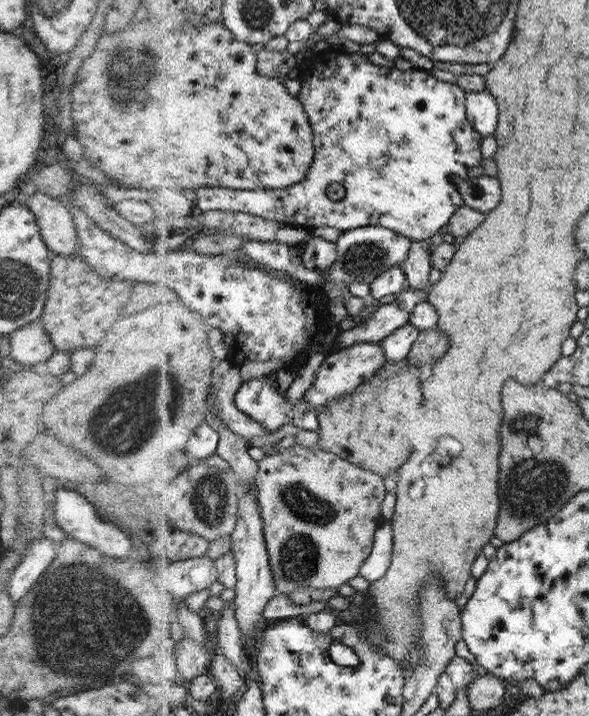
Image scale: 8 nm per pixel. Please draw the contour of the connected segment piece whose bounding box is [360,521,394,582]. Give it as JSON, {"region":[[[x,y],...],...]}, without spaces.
{"region":[[[387,521],[376,532],[374,551],[369,561],[364,563],[360,574],[373,582],[384,578],[393,564],[394,558],[394,525]]]}

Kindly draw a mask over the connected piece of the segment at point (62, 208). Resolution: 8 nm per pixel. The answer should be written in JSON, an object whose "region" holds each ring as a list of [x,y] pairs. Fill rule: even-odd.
{"region":[[[35,191],[24,203],[35,216],[51,259],[58,255],[78,254],[79,242],[72,213],[61,198]]]}

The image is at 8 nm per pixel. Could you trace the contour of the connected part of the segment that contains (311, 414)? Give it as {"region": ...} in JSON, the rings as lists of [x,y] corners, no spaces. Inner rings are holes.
{"region":[[[267,376],[244,383],[236,395],[236,400],[237,405],[253,419],[261,422],[269,433],[280,430],[280,427],[286,424],[294,424],[306,430],[319,431],[321,428],[321,419],[313,404],[310,404],[305,398],[300,402],[291,402],[289,392],[280,392],[278,381],[270,381]]]}

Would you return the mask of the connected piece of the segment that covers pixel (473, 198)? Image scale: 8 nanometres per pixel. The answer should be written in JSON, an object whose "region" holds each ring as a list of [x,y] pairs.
{"region":[[[482,175],[459,183],[465,205],[474,210],[490,212],[500,202],[500,184],[496,178]]]}

